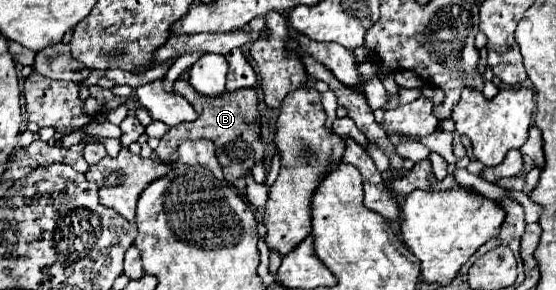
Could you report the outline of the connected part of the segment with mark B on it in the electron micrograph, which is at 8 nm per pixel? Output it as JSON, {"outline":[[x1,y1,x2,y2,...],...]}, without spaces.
{"outline":[[177,79,173,89,175,89,175,93,179,93,191,101,191,105,195,107,199,117,193,123,181,123,177,127,171,127,161,137,159,147,155,149,155,153,161,161,167,161,167,163,177,161,177,147,187,139,209,139,215,143,217,159,219,159,219,163,223,167,223,175,229,183,233,183,239,177,245,177,253,169,253,165,259,165,265,161,265,149,263,149,263,141,259,137,259,125,257,125,259,99,257,99,255,89,237,89,233,93,223,93,223,97,215,97,215,99,199,97,199,93,195,93,195,89,191,89,189,81,185,81,185,79]]}

